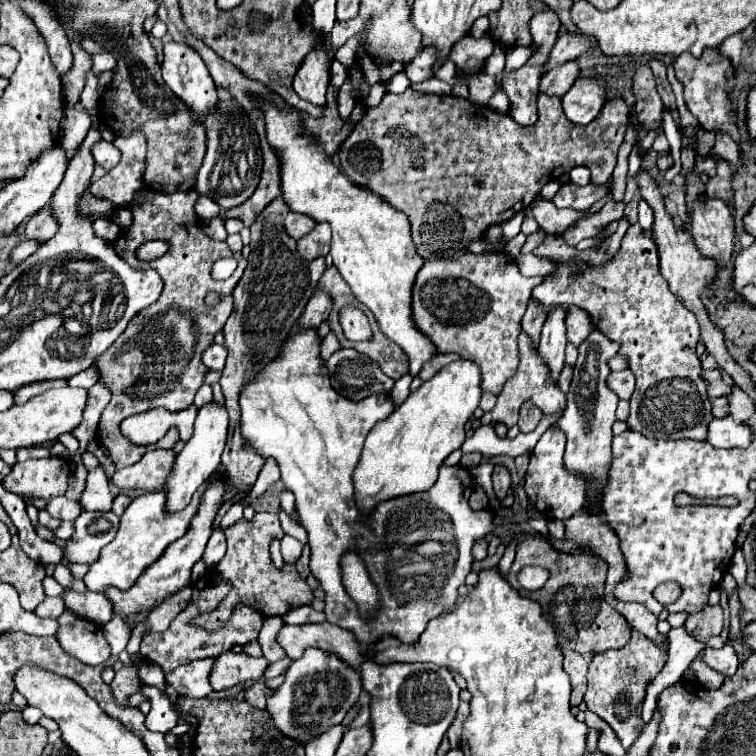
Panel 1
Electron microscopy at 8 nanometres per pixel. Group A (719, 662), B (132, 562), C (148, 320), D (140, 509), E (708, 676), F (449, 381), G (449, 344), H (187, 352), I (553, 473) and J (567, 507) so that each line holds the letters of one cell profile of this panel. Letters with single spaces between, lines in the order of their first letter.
A
B D
C H
E
F
G
I J

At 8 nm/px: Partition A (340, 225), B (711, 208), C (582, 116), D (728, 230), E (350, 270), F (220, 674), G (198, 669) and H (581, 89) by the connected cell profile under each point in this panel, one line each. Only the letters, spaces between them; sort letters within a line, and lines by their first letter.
A E
B D
C H
F
G

